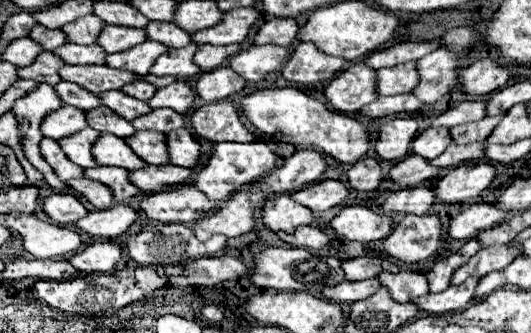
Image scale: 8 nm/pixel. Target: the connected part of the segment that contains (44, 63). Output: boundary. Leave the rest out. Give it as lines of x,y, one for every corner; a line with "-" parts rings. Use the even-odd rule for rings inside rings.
43,52
35,64
27,66
27,68
21,68
19,70
19,76
21,78
29,78
29,80
35,80
35,82
47,82
51,86
59,84
61,78
59,78
59,68
65,66
65,62
61,58
55,58
53,52

